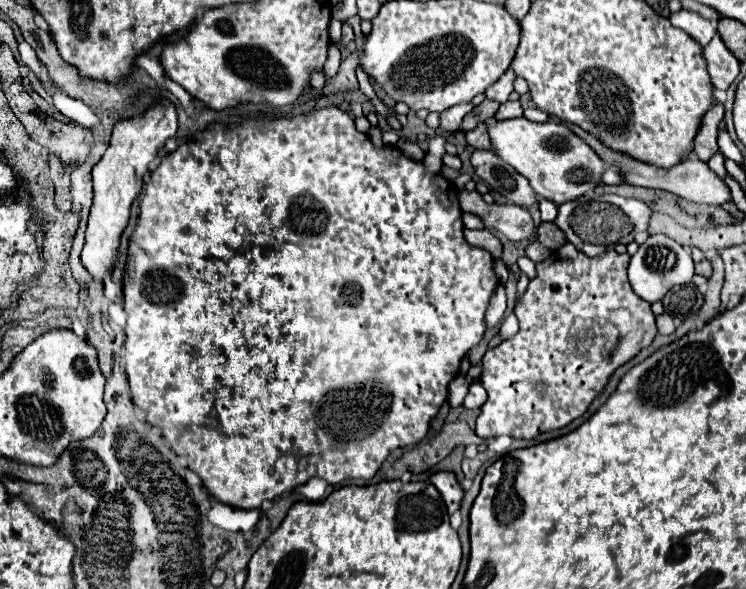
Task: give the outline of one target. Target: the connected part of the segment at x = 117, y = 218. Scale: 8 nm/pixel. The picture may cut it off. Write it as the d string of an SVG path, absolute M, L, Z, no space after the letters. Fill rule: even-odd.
M164 100L152 106L142 116L122 120L114 126L110 146L102 160L92 168L94 180L94 204L86 228L86 244L82 250L82 266L90 272L96 282L104 282L118 260L120 236L130 220L130 206L144 186L144 176L150 172L152 162L158 158L158 150L168 138L174 138L178 130L178 118L174 106Z

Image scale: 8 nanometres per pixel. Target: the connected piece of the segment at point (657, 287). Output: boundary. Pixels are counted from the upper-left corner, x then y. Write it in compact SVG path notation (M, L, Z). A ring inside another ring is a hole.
M656 234L650 236L640 248L638 252L632 256L630 266L628 266L628 280L630 286L634 288L634 292L646 300L646 302L658 302L666 296L668 290L672 290L672 286L684 286L690 284L694 276L694 262L692 256L672 238L664 236L664 234Z

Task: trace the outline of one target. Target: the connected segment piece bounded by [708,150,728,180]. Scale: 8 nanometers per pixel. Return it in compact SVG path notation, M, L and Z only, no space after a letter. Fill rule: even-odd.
M718 150L718 152L708 160L708 166L710 166L716 174L720 174L720 176L722 176L722 180L726 178L726 174L728 174L728 172L726 172L726 168L724 168L724 156L720 154L720 150Z

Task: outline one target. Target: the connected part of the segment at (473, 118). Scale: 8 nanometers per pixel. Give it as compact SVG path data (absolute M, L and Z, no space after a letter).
M484 100L480 106L474 106L474 110L464 116L464 120L462 120L462 130L468 132L468 130L472 130L476 124L490 120L490 118L498 112L498 106L500 106L500 104L498 104L498 102L492 102L492 100Z

